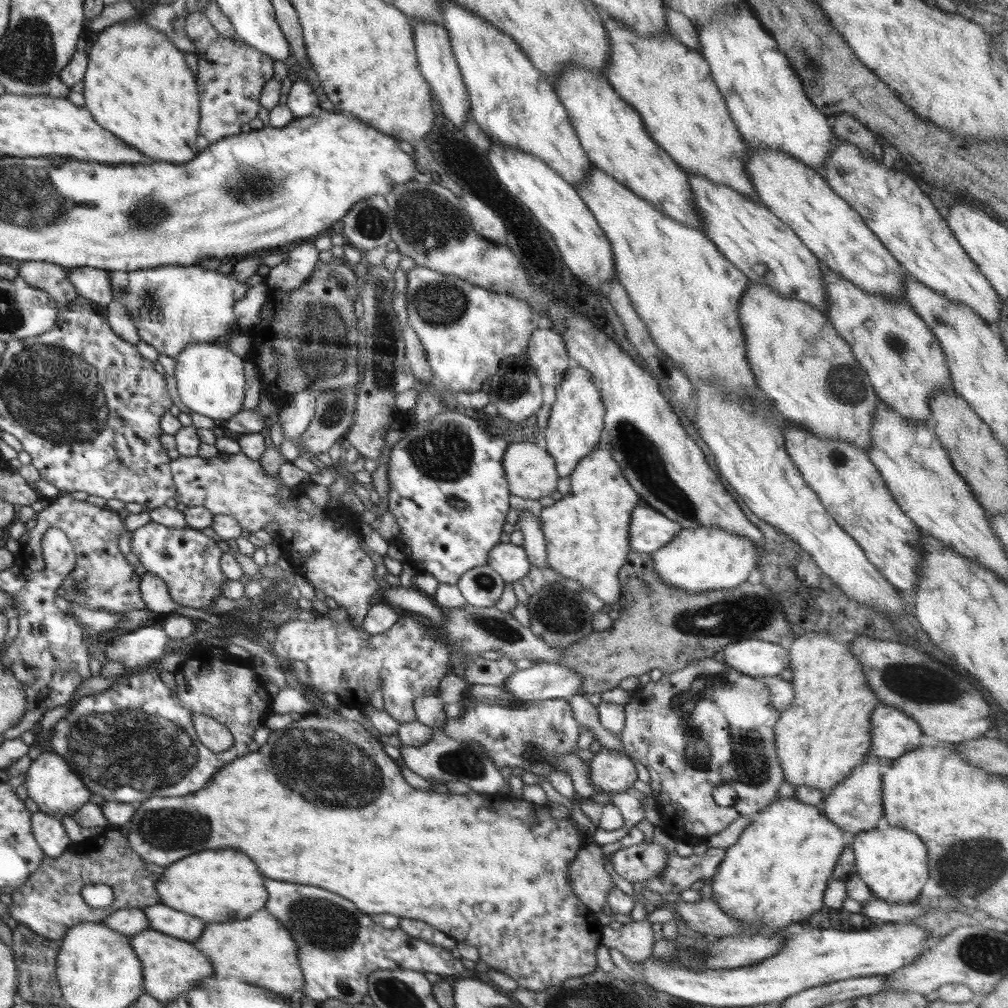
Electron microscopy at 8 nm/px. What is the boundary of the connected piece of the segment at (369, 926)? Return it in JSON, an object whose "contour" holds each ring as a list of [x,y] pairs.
{"contour":[[[266,880],[268,891],[265,909],[291,934],[297,944],[297,957],[304,975],[301,991],[312,1000],[326,1002],[330,998],[346,1004],[370,1002],[366,998],[367,976],[376,970],[408,968],[418,972],[434,974],[460,974],[464,966],[452,952],[428,944],[418,938],[410,938],[401,928],[384,928],[334,892],[316,888],[310,884],[290,884],[282,880]]]}

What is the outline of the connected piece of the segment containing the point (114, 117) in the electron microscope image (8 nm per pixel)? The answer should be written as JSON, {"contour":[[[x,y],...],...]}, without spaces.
{"contour":[[[135,16],[105,28],[96,43],[90,48],[89,61],[82,81],[86,108],[102,128],[114,132],[152,162],[163,161],[182,165],[200,152],[197,147],[200,122],[200,97],[195,81],[191,57],[176,48],[165,34],[150,28],[144,17]]]}

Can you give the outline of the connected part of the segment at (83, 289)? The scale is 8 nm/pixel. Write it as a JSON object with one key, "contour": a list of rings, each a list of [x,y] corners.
{"contour":[[[76,267],[69,269],[69,276],[78,295],[98,303],[99,306],[113,301],[110,272],[94,267]]]}

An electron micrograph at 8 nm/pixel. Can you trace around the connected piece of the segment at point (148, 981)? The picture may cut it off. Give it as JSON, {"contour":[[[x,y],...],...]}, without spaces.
{"contour":[[[152,929],[139,932],[137,935],[131,935],[130,937],[132,950],[136,953],[138,960],[141,961],[143,989],[161,1003],[175,1002],[183,992],[195,988],[198,982],[208,978],[214,972],[210,961],[193,945],[192,941],[180,940]]]}

